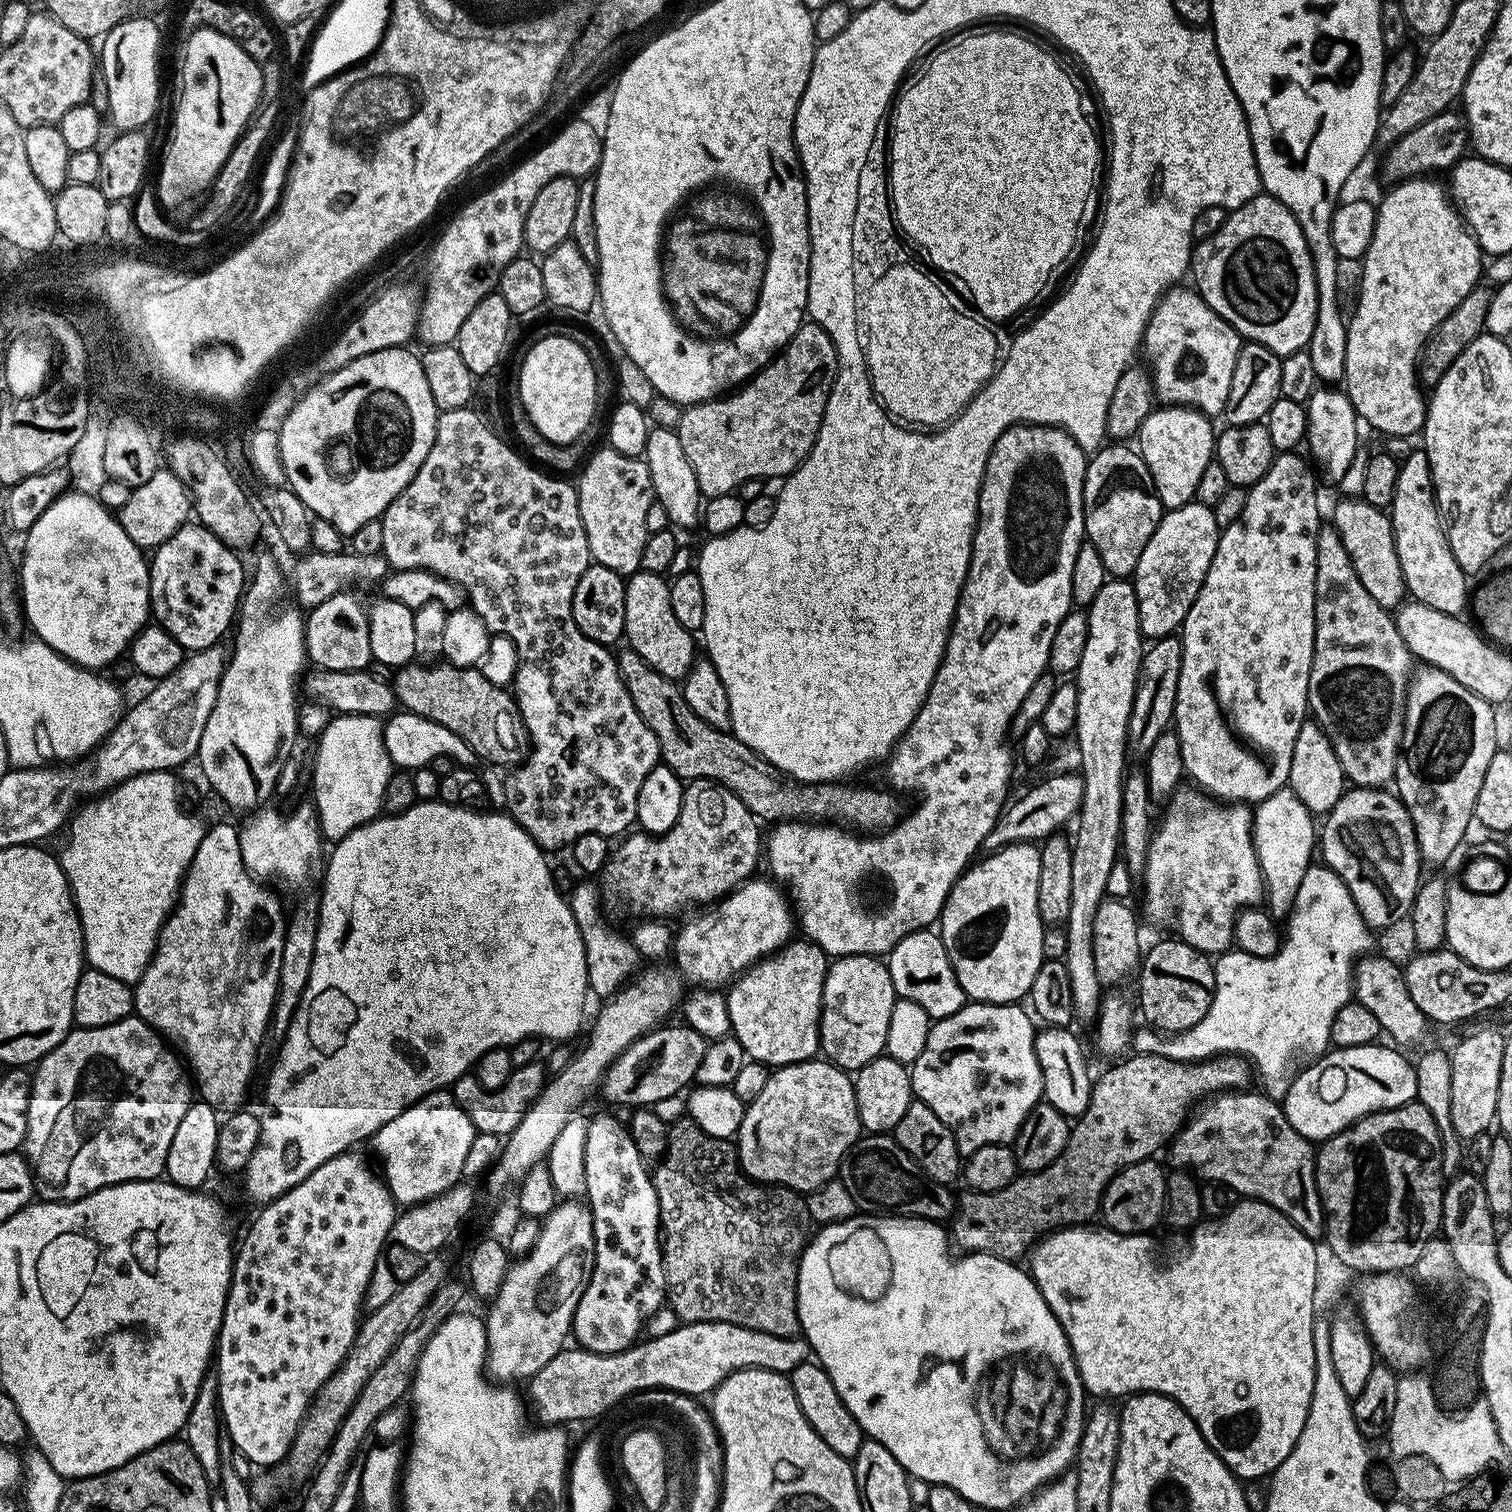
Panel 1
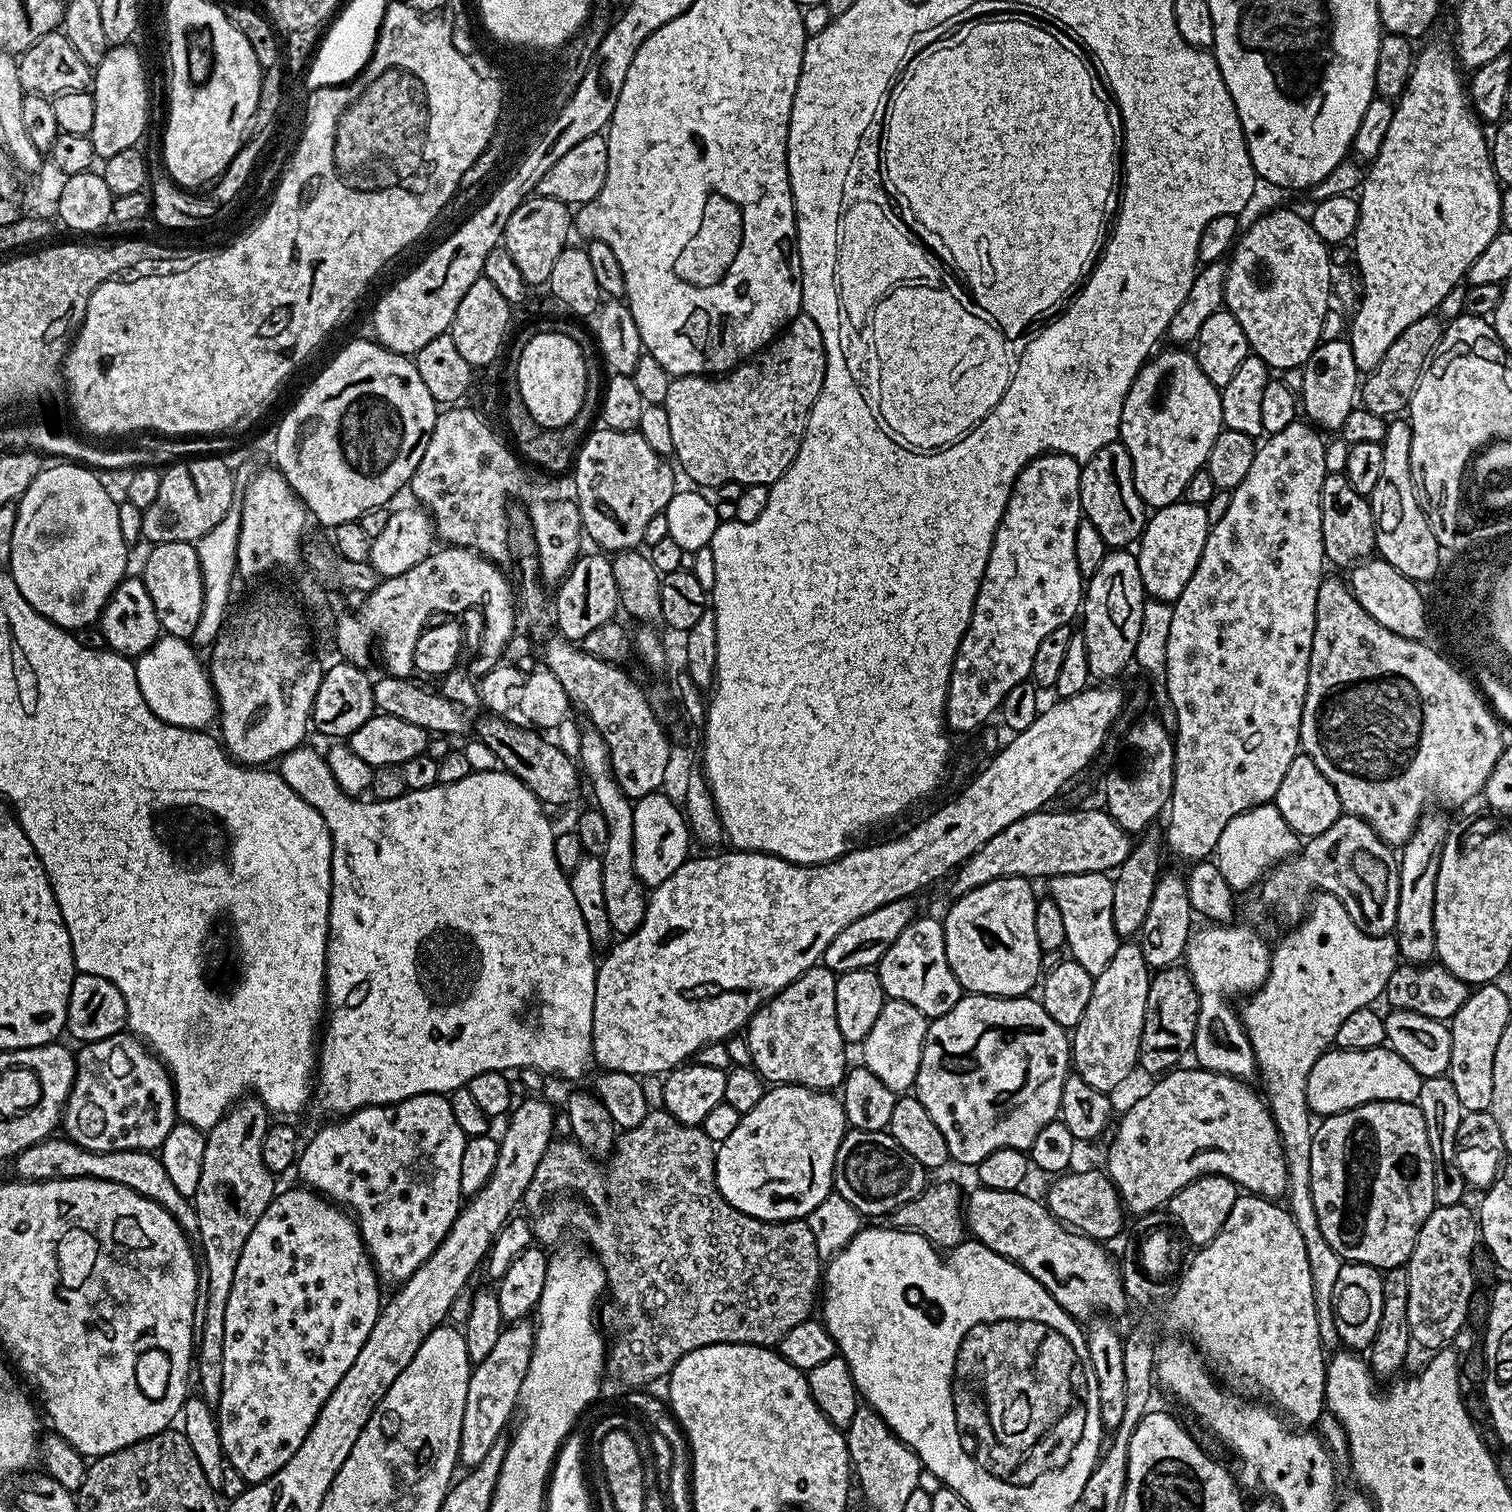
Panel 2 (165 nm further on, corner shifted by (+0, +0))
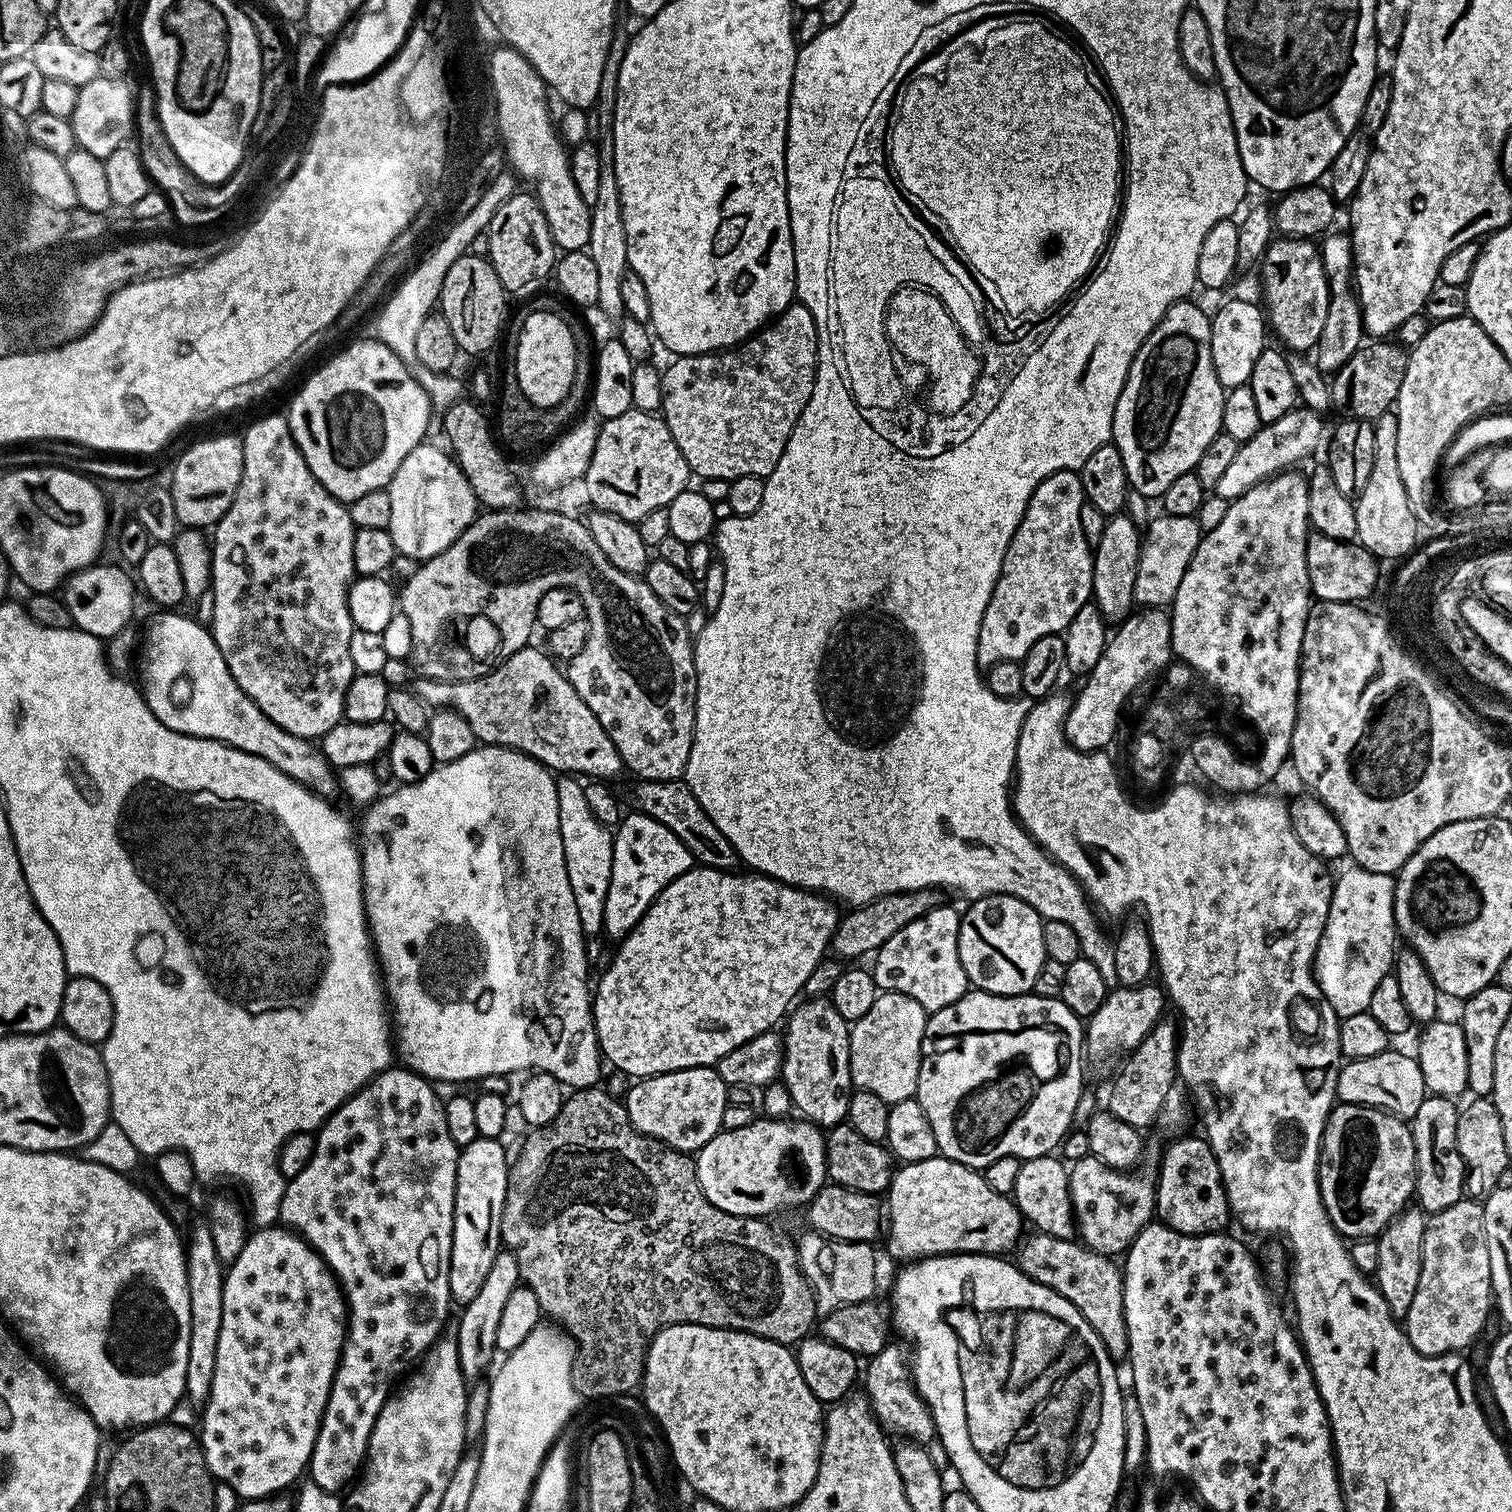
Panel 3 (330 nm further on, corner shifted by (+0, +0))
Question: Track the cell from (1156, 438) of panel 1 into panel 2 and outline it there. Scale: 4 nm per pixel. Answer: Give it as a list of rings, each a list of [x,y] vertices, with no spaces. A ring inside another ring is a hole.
[[[1172,346],[1167,350],[1169,352],[1157,351],[1141,366],[1134,378],[1122,406],[1118,437],[1119,443],[1126,446],[1132,459],[1134,486],[1145,505],[1152,510],[1168,507],[1183,497],[1186,482],[1194,478],[1199,468],[1207,465],[1210,446],[1214,446],[1214,438],[1218,438],[1224,428],[1221,389],[1215,388],[1210,378],[1202,374],[1202,366],[1198,366],[1191,351],[1180,346]]]

